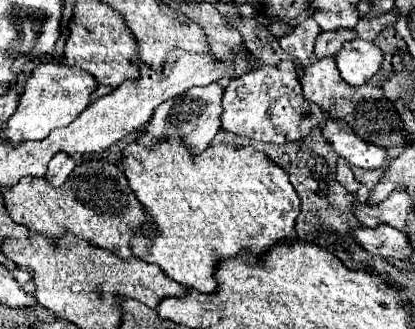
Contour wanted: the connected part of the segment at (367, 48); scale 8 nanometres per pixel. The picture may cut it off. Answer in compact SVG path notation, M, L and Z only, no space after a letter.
M352 39L342 45L342 49L336 53L334 59L340 77L348 85L362 85L380 69L382 51L370 41Z

